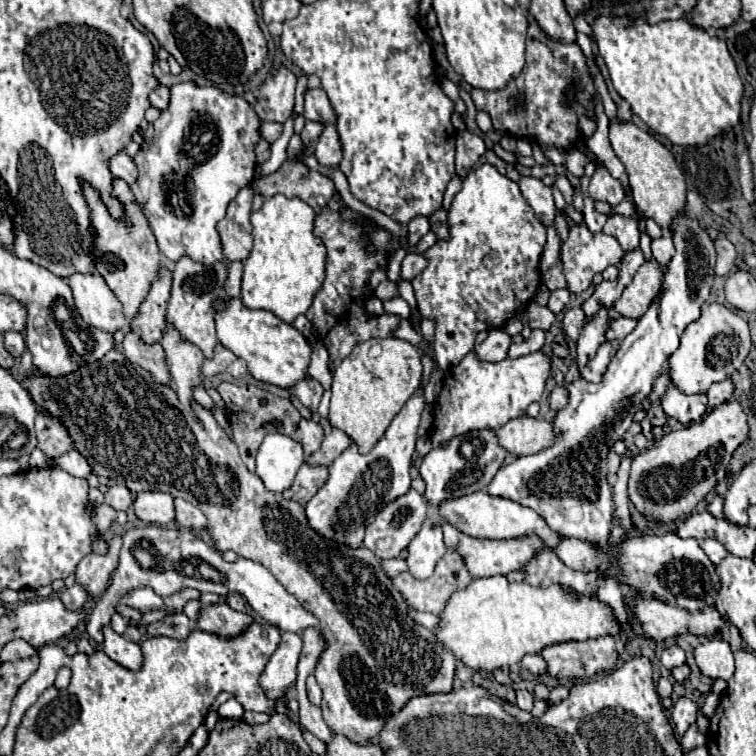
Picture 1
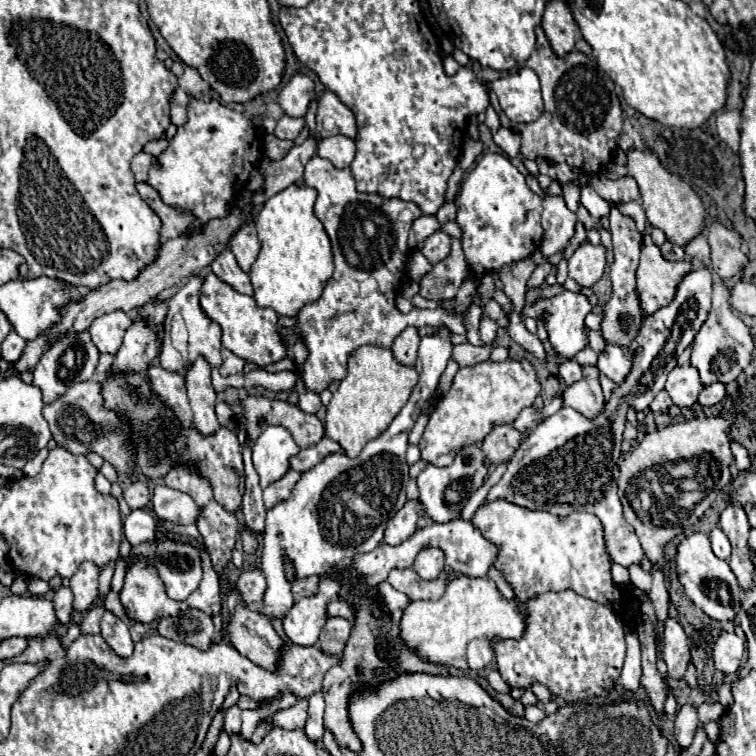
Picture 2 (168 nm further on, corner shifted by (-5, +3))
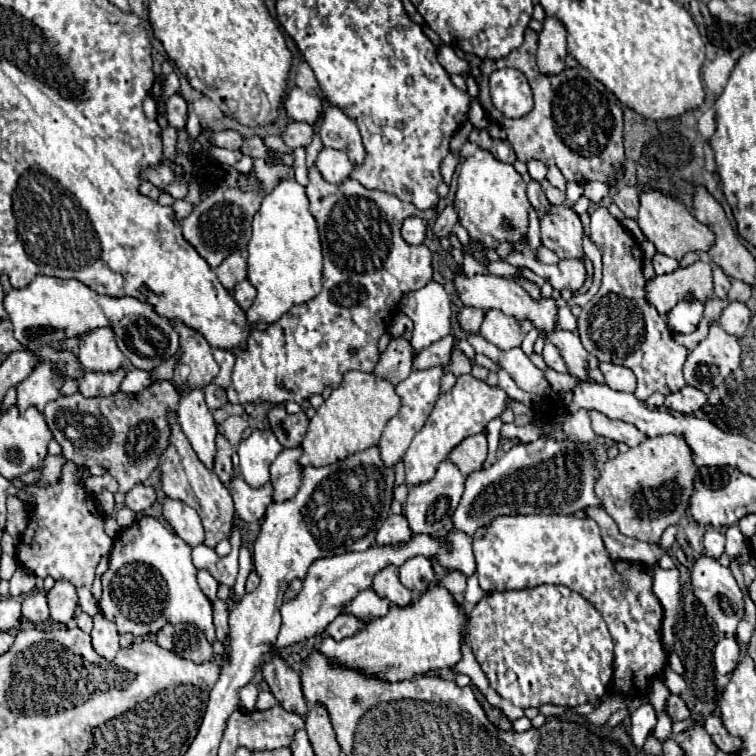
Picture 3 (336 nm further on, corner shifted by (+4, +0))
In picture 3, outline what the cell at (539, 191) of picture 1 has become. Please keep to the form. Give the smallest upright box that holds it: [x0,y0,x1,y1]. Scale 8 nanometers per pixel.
[541,206,583,258]

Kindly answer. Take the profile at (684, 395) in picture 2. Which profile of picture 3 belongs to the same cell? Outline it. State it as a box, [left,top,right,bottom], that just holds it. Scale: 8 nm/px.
[579,206,687,400]

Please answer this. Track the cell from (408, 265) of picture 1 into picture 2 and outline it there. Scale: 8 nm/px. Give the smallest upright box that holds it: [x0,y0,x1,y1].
[422,229,452,263]

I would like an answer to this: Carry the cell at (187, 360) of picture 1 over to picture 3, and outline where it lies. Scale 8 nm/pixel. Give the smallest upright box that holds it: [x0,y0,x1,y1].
[177,390,217,468]

